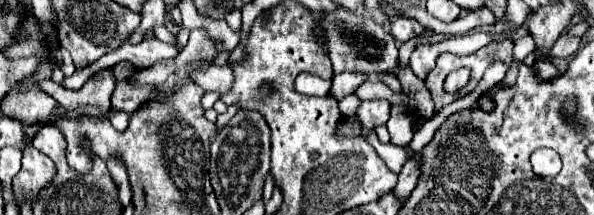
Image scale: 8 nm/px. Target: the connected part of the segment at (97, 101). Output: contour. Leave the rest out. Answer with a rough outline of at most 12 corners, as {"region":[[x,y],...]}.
{"region":[[98,70],[80,90],[52,80],[39,87],[67,110],[91,105],[108,110],[116,78]]}

